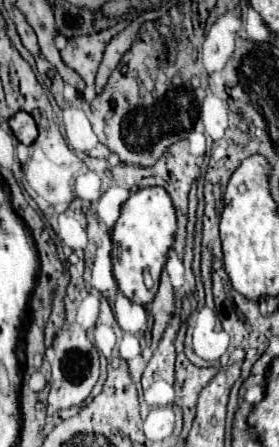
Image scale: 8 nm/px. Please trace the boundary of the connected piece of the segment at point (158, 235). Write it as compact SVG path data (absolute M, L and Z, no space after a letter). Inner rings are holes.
M141 188L133 192L121 206L119 220L113 226L111 234L111 262L113 262L113 276L119 290L135 304L149 304L155 296L155 288L159 286L159 274L165 266L167 252L173 246L175 236L175 212L169 200L169 194L163 188ZM149 268L153 278L153 288L145 288L143 284L143 270Z

